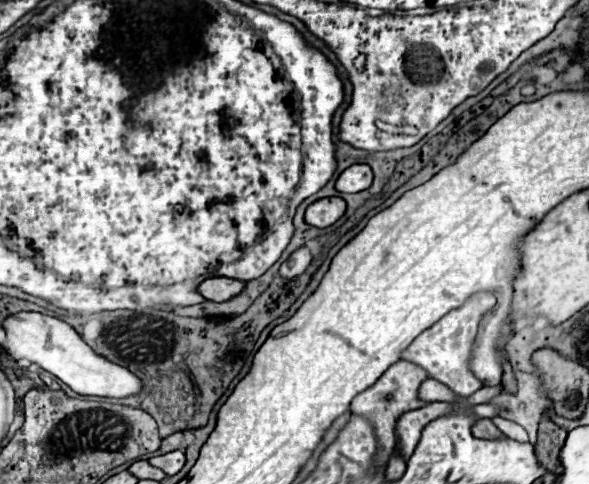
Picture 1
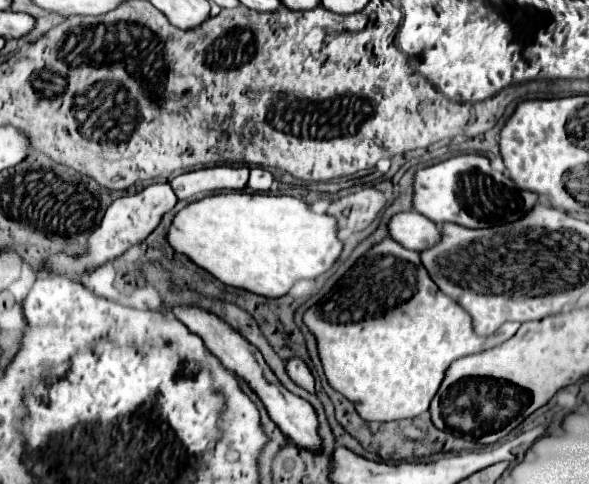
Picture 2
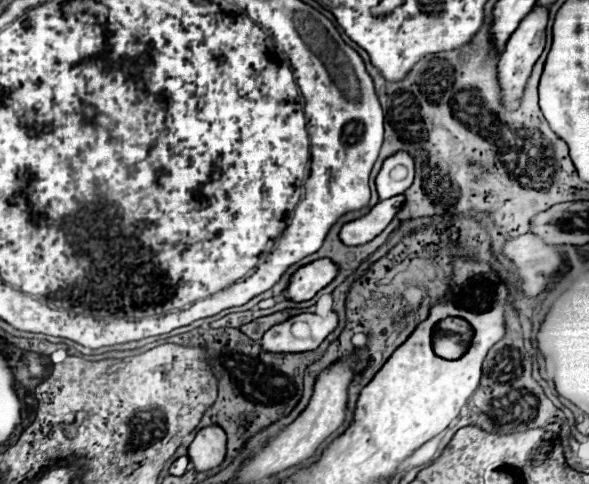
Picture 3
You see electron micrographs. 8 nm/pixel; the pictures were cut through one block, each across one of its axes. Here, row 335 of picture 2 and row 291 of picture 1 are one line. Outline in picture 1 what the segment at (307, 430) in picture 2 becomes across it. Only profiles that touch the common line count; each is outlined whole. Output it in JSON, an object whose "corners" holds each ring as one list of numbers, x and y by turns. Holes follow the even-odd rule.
{"corners":[[208,278,198,286,198,292,206,300,224,302,224,300,240,294,242,286,244,286,244,282,236,282,234,278]]}

